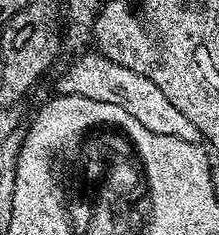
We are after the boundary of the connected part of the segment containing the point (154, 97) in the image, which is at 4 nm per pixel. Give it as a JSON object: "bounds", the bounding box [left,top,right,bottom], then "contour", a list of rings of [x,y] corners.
{"bounds":[58,52,200,144],"contour":[[[82,52],[78,58],[58,78],[58,94],[71,94],[72,96],[84,96],[88,100],[96,100],[100,104],[116,104],[116,108],[124,108],[132,120],[144,124],[148,132],[156,132],[165,138],[179,138],[188,140],[191,144],[199,141],[200,135],[196,124],[188,120],[168,101],[168,96],[148,80],[148,76],[140,76],[140,72],[132,72],[132,68],[124,68],[116,64],[116,60],[108,60],[97,52],[86,54]]]}

